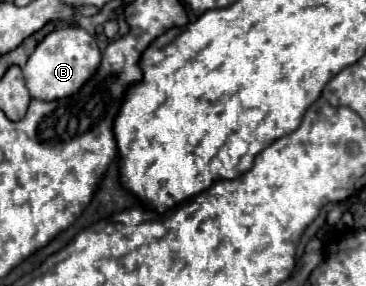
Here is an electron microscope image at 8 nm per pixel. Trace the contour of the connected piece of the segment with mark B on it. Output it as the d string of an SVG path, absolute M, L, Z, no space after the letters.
M56 28L38 44L38 48L30 54L26 66L22 68L26 88L30 90L32 98L48 102L72 96L98 70L100 58L102 54L96 46L96 40L84 28Z

